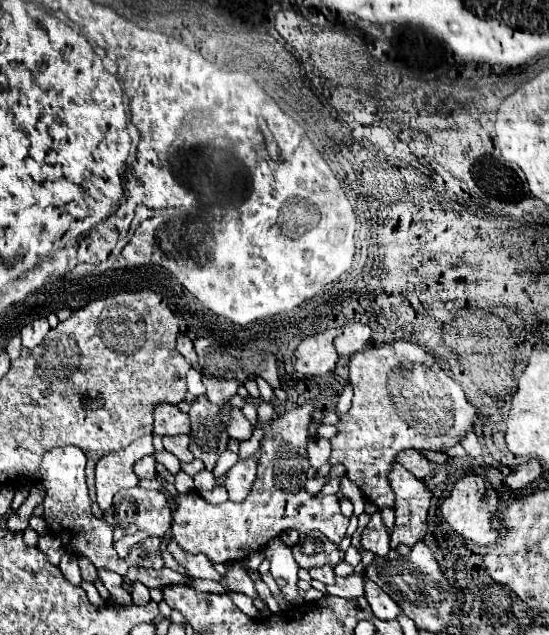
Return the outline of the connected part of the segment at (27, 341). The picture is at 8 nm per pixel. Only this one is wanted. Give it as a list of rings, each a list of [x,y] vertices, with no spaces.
[[[40,318],[40,320],[34,320],[30,324],[26,324],[22,330],[20,330],[20,336],[22,336],[22,346],[24,348],[36,348],[48,334],[50,326],[48,326],[48,320],[46,318]]]

